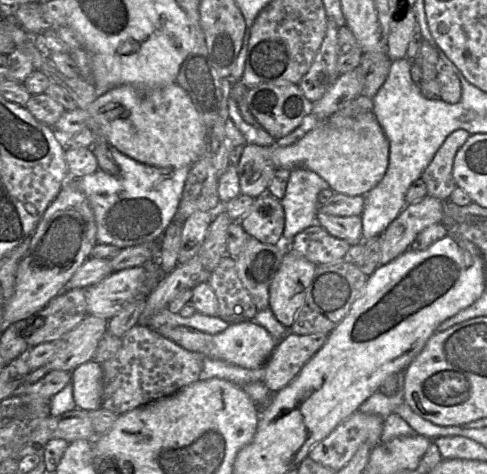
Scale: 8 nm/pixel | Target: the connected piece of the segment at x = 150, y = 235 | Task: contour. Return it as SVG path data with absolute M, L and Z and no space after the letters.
M111 148L113 160L119 167L119 174L112 175L101 169L76 179L77 187L83 192L94 213L97 243L109 244L120 249L147 242L160 241L165 230L174 221L182 198L190 167L161 168L140 163L119 150Z

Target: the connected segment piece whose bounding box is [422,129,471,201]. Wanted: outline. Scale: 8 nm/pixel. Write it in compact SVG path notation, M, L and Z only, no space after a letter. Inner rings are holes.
M464 129L451 133L434 155L422 174L427 187L427 195L441 201L449 201L456 188L453 178L453 163L458 150L471 136Z

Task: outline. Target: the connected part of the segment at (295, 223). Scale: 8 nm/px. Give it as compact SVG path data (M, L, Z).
M303 168L290 170L286 192L280 200L285 225L276 247L282 250L287 248L290 246L289 241L296 234L317 223L318 193L329 188L329 184L311 170Z

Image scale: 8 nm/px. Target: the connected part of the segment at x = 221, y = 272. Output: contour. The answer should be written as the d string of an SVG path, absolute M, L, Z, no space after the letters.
M223 257L207 283L217 297L217 317L230 324L254 320L258 310L238 277L233 258Z

